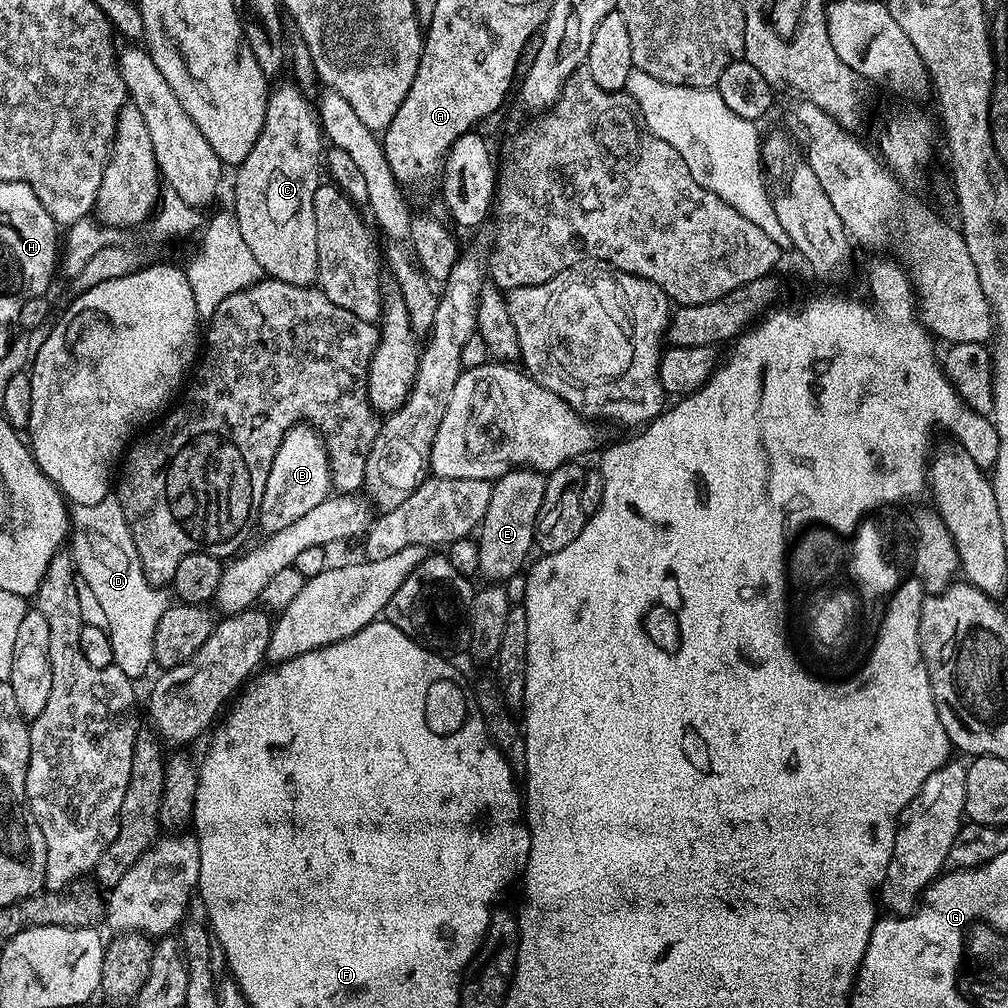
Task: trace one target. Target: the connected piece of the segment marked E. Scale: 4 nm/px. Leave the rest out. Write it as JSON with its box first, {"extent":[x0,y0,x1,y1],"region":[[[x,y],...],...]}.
{"extent":[478,466,545,582],"region":[[[527,466],[511,468],[492,484],[490,506],[486,506],[484,521],[478,529],[479,575],[485,576],[483,578],[485,581],[505,582],[512,575],[520,574],[529,563],[528,551],[533,551],[534,548],[536,515],[542,506],[542,498],[545,494],[545,473]]]}

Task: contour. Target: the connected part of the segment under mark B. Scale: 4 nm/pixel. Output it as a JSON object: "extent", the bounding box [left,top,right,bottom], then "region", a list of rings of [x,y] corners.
{"extent":[258,422,332,534],"region":[[[307,422],[295,424],[278,446],[278,454],[274,454],[270,474],[266,478],[266,490],[258,509],[261,530],[264,534],[271,534],[290,526],[290,522],[298,522],[302,514],[330,495],[331,488],[332,471],[323,436]]]}

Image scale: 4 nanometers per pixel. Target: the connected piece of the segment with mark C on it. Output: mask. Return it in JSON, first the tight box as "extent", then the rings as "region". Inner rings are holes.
{"extent":[234,82,326,284],"region":[[[289,82],[281,88],[273,87],[268,93],[266,118],[254,150],[235,169],[236,207],[234,213],[238,227],[242,230],[243,241],[250,246],[251,253],[258,260],[264,274],[271,279],[291,284],[317,283],[318,276],[318,230],[314,222],[314,190],[322,183],[320,155],[326,148],[326,137],[320,127],[317,109],[304,96],[295,83]]]}

